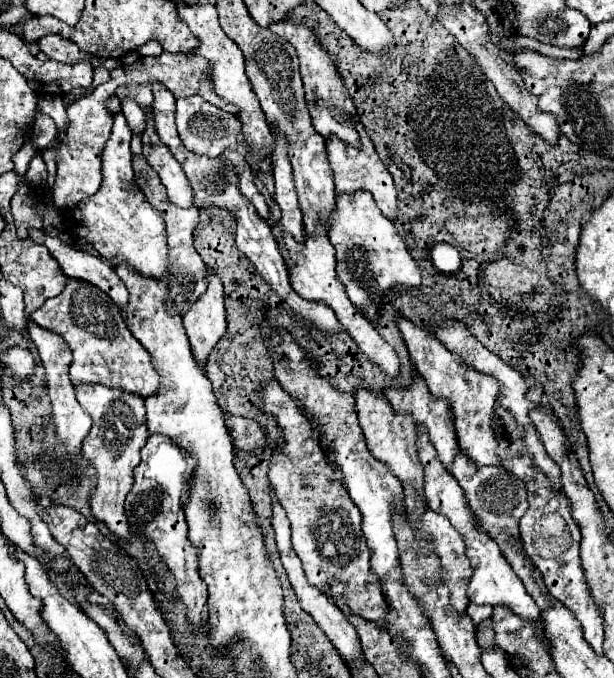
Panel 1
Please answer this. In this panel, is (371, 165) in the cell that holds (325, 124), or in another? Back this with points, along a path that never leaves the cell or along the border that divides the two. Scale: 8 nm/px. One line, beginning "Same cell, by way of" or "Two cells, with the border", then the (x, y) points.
Two cells, with the border (325, 139), (335, 135), (351, 146), (358, 146), (358, 132), (349, 122)

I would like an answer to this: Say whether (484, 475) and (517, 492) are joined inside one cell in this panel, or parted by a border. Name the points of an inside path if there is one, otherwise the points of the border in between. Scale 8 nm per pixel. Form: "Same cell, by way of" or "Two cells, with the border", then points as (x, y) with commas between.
Same cell, by way of (496, 473)

